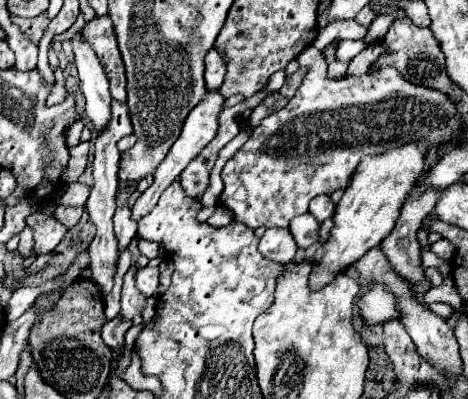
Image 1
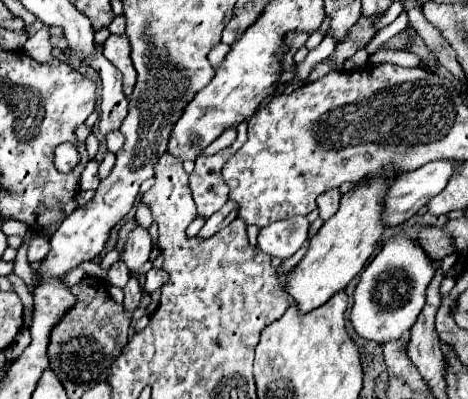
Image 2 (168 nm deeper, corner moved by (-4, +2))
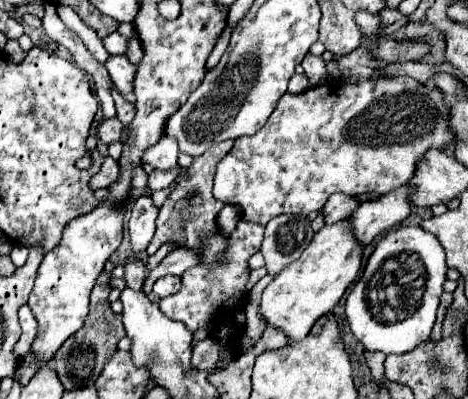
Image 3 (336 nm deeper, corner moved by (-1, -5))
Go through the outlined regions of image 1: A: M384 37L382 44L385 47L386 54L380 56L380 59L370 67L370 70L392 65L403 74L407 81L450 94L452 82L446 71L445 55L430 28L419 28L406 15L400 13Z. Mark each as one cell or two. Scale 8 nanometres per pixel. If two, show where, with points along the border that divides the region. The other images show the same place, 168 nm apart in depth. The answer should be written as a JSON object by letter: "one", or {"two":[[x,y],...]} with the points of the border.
{"A":"one"}

